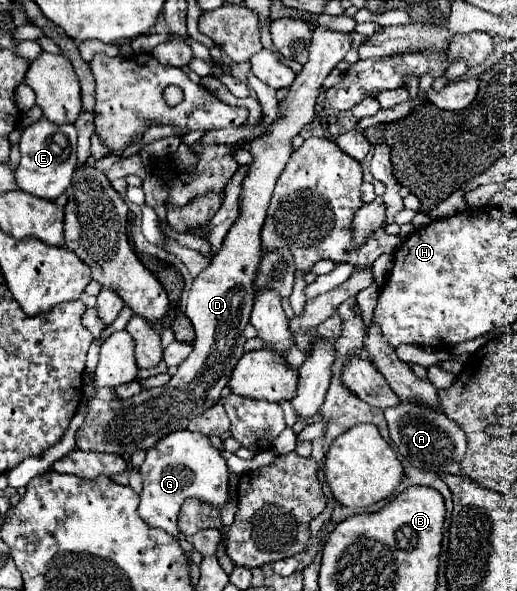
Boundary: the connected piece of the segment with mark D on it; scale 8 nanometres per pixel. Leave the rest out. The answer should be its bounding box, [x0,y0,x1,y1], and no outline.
[76,28,350,454]

